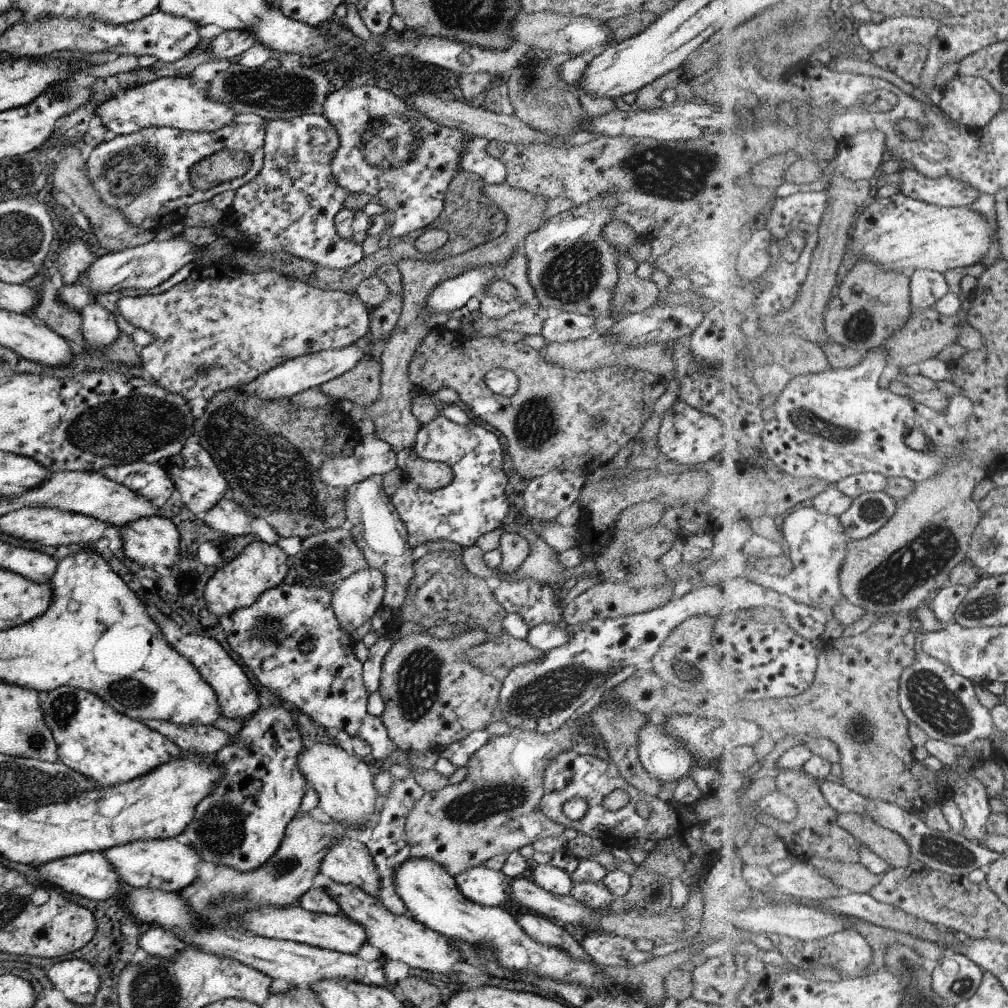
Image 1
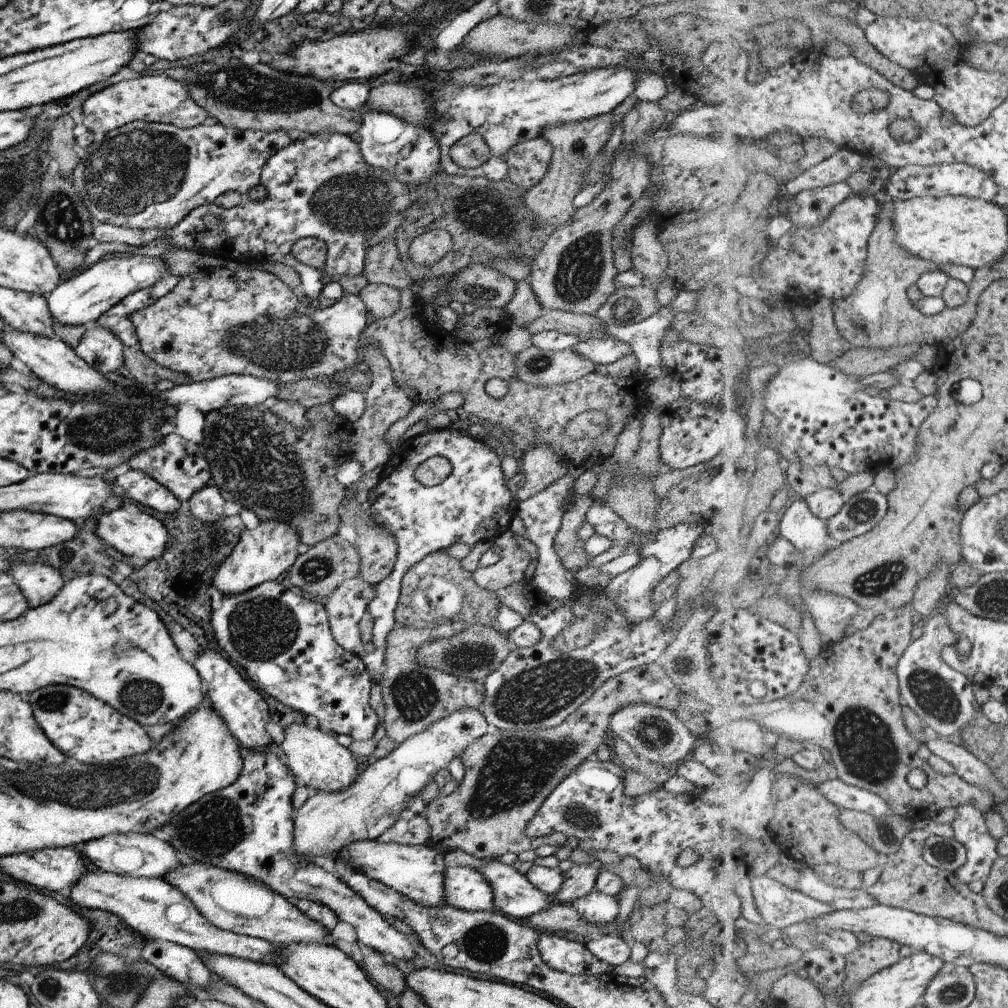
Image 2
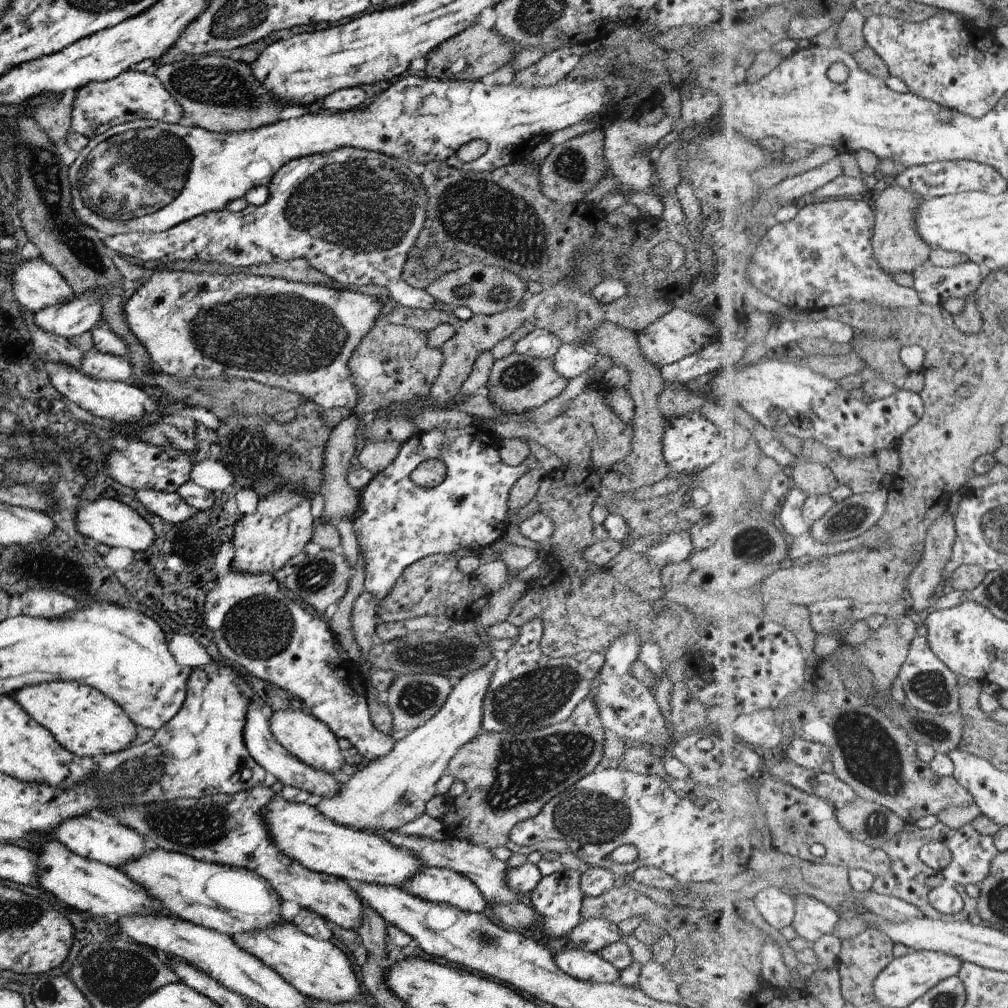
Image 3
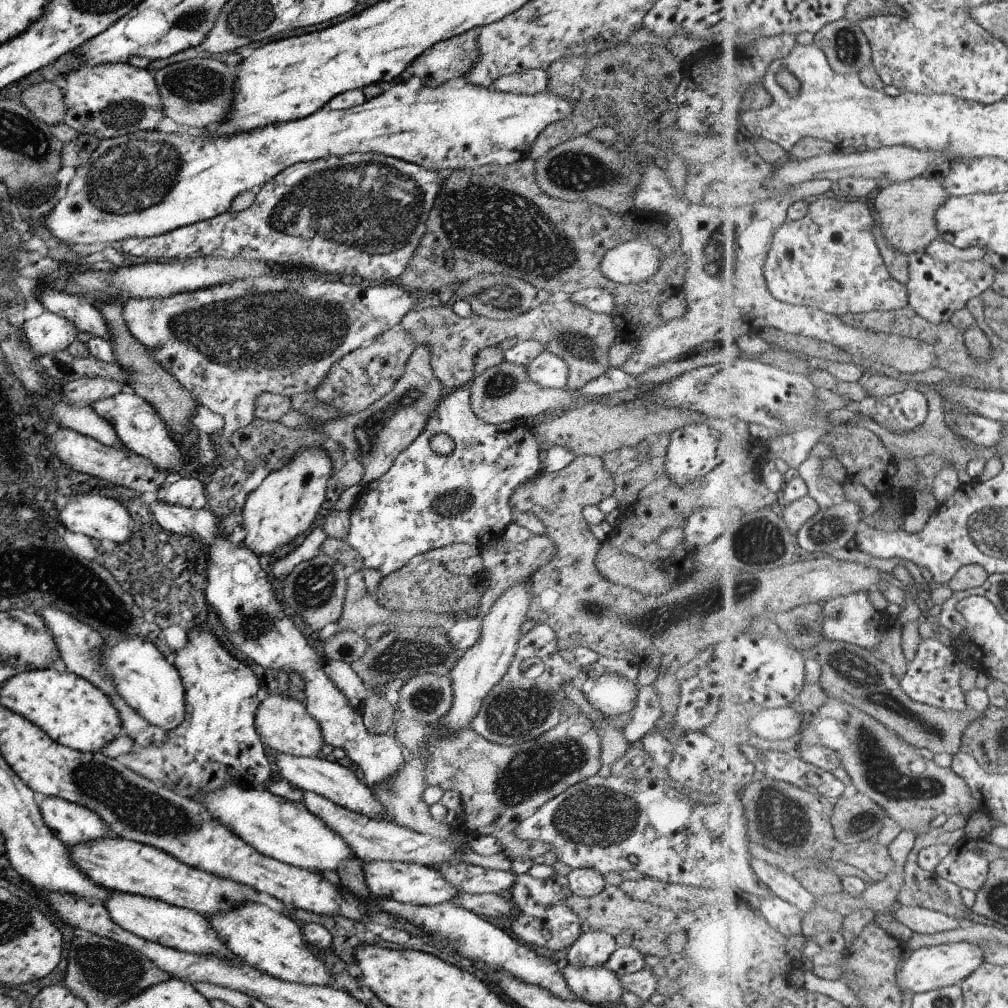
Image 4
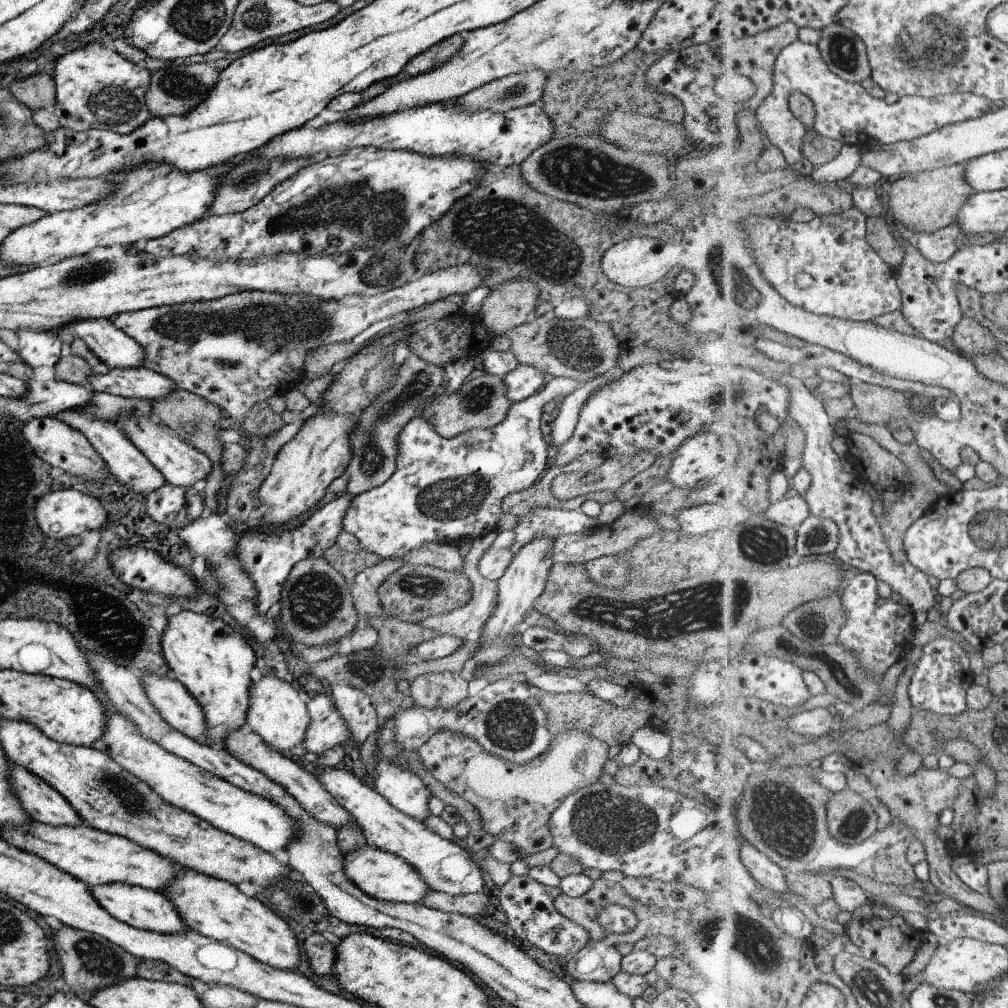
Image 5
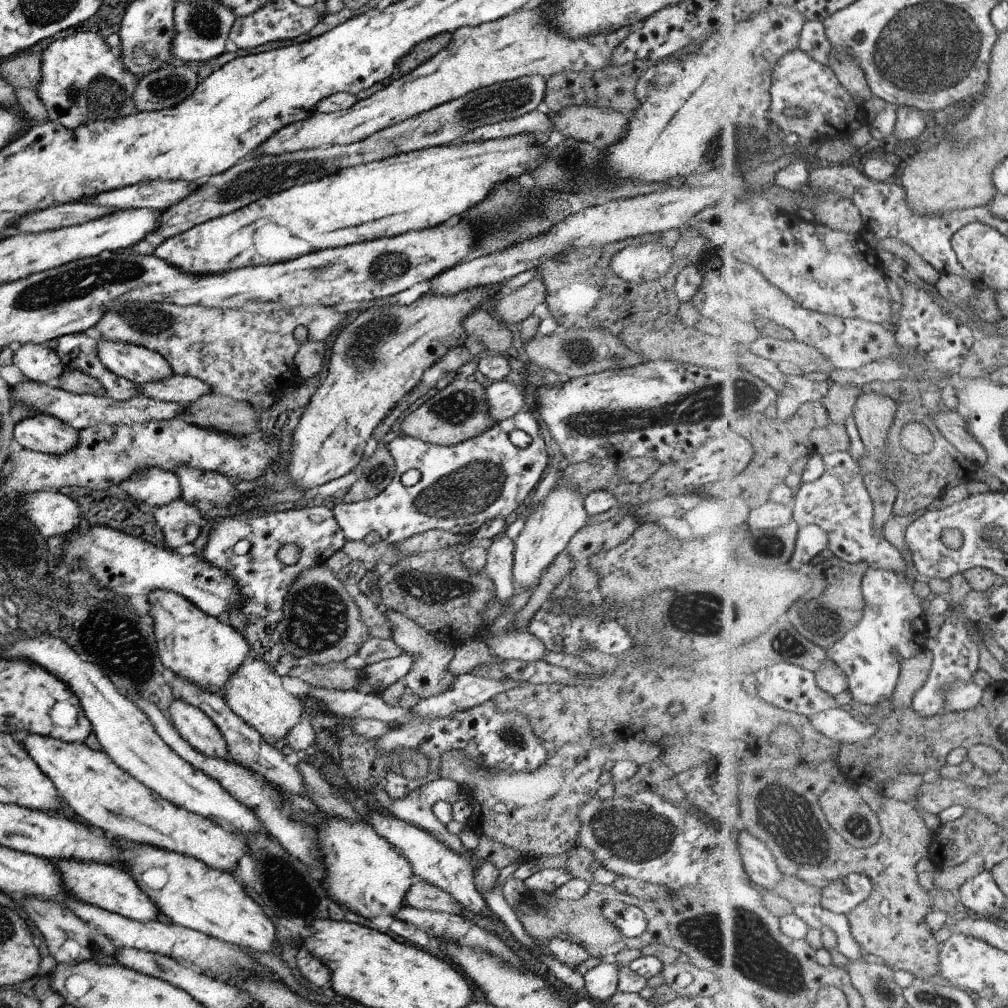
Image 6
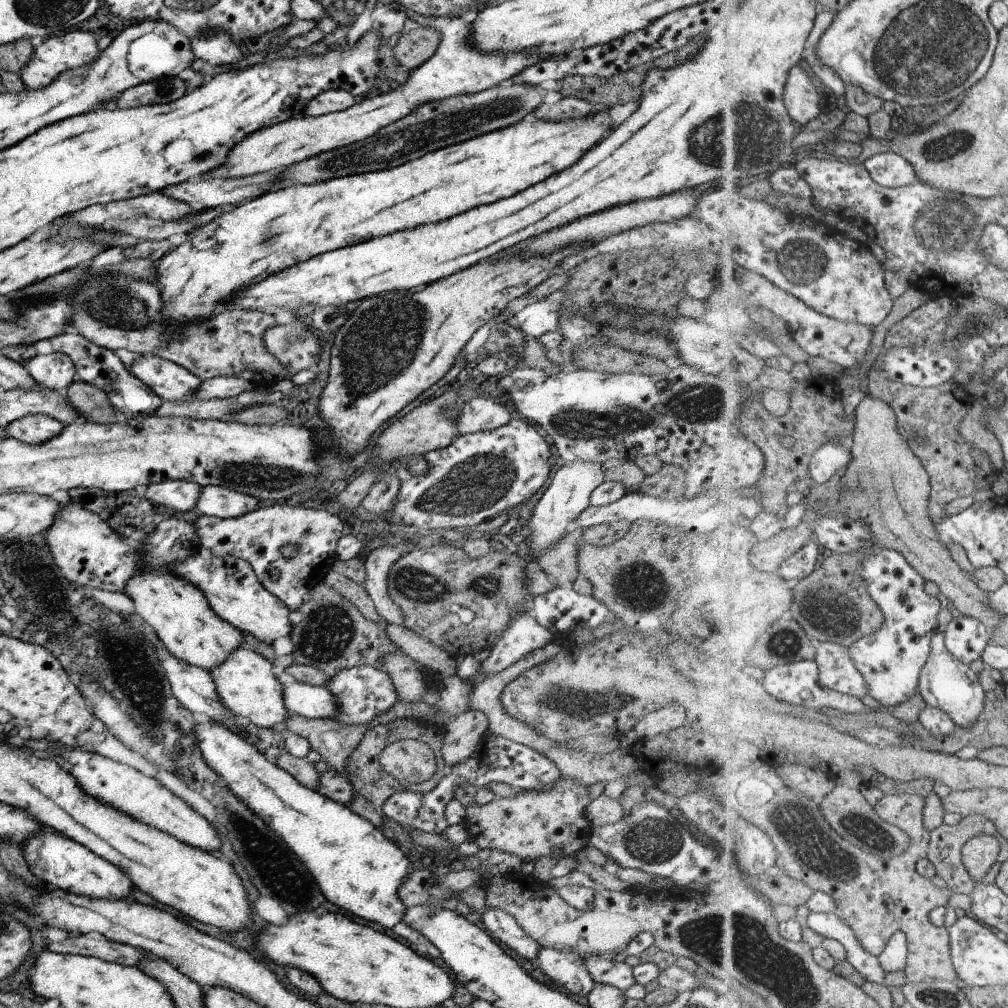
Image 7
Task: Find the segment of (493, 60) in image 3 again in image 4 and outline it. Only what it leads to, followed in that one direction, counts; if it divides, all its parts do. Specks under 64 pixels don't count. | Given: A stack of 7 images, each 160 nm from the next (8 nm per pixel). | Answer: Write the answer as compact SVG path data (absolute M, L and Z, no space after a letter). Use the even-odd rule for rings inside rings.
M474 27L463 34L433 44L409 64L413 68L413 75L419 78L422 85L430 88L463 76L471 70L479 56L478 32L479 28Z

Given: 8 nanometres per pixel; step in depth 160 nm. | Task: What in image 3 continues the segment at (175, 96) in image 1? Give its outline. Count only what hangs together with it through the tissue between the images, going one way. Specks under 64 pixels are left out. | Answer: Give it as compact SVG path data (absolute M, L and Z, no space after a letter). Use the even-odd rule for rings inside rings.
M125 70L111 80L89 82L73 91L71 130L88 140L100 136L113 126L132 122L134 119L150 119L161 123L177 123L183 114L181 106L163 88L154 75Z

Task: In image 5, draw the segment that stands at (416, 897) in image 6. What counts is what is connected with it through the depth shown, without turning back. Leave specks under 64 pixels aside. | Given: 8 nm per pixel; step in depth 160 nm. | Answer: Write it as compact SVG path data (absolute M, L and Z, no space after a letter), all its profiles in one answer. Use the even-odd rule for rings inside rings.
M429 889L429 892L421 898L420 904L432 910L475 917L485 910L488 901L489 896L483 894L483 891L469 895L450 896Z

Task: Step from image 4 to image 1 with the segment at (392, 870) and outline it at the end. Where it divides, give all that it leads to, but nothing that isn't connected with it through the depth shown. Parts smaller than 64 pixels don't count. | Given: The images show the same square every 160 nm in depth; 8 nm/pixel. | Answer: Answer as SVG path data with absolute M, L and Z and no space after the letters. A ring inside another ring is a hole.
M483 865L455 875L457 890L465 899L484 907L501 907L507 900L510 878Z

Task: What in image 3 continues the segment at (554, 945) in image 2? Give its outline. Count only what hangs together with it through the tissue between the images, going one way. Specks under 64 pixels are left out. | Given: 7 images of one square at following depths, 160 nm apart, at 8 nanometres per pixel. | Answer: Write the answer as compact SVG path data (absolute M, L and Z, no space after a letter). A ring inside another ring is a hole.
M572 946L552 956L552 960L564 974L586 982L609 983L617 980L618 971L597 953L584 952Z

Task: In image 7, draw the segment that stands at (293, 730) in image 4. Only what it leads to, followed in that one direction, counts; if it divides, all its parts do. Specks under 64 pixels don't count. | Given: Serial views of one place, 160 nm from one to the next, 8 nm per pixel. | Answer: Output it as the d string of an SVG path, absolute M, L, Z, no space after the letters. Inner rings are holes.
M244 645L235 648L225 662L209 670L210 678L215 686L215 694L218 694L221 704L235 718L253 723L259 728L269 728L271 724L283 723L289 718L289 712L283 706L281 684L271 673L271 667L270 660L265 660Z

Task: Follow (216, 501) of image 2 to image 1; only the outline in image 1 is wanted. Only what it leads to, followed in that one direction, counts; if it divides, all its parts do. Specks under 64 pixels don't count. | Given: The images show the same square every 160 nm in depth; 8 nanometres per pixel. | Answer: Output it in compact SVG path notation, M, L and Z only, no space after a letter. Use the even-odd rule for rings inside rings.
M223 496L217 500L217 504L211 507L206 513L200 515L203 522L209 528L221 530L229 536L241 536L252 533L247 516L240 509L240 506L228 496Z

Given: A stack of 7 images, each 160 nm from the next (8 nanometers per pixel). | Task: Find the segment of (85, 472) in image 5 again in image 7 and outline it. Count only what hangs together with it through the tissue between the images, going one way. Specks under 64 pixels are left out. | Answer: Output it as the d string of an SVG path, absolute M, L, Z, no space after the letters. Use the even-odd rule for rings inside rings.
M29 414L13 420L4 430L8 437L35 446L55 438L63 428L64 425L61 422L49 416Z

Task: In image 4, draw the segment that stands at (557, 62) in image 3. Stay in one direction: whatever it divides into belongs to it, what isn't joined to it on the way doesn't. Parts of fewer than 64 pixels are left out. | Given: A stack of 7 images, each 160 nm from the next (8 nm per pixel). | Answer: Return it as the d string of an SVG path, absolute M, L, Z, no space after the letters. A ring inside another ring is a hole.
M535 68L501 76L489 88L498 92L533 95L546 91L547 84L547 69Z

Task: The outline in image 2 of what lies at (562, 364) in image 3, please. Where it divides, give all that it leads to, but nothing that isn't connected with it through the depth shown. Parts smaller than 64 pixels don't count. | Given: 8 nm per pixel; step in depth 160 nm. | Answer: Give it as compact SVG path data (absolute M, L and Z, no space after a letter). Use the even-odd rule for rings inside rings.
M587 339L571 346L572 352L583 356L584 359L595 364L607 364L630 354L630 346L619 340Z

